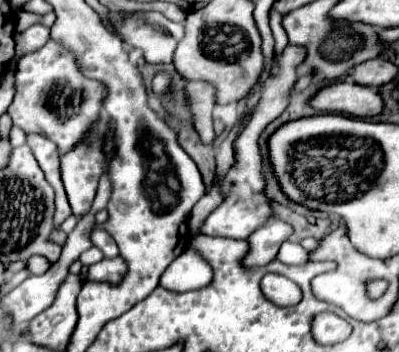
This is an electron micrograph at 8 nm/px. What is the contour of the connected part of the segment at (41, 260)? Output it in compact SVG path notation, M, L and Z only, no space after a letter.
M39 255L30 257L26 264L26 268L30 275L42 275L49 269L50 266L51 263L49 263L46 258Z

